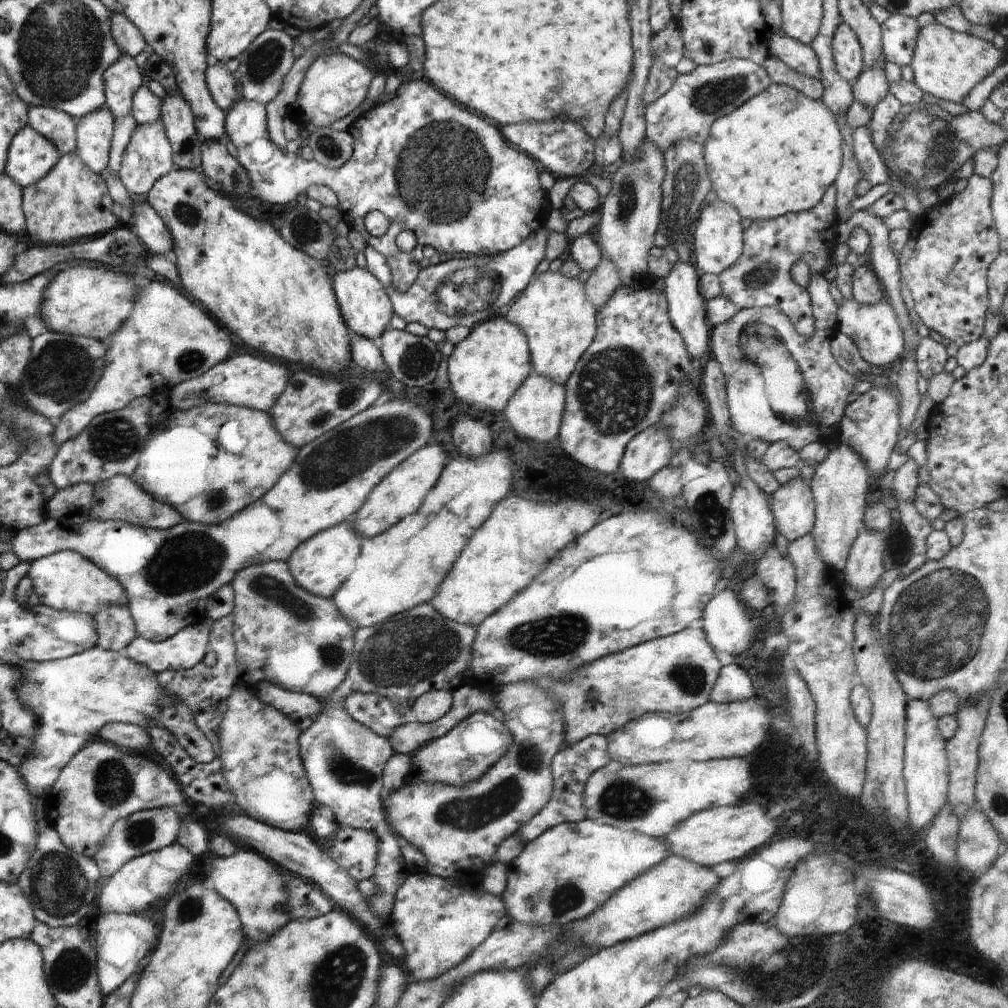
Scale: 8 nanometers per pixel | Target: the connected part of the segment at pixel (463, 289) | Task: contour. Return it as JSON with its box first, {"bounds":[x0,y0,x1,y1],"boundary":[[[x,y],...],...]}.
{"bounds":[364,228,548,332],"boundary":[[[538,228],[518,246],[495,255],[468,254],[468,258],[451,259],[421,268],[416,280],[408,290],[401,292],[392,284],[390,268],[384,256],[374,248],[364,250],[365,269],[382,284],[390,298],[393,311],[406,322],[418,322],[427,329],[437,328],[442,332],[462,325],[473,329],[486,320],[498,317],[500,308],[510,304],[530,282],[538,264],[546,258],[548,233]]]}

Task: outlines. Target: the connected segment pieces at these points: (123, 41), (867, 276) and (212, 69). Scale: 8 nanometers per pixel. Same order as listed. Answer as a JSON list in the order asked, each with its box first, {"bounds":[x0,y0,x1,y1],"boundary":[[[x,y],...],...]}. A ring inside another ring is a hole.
[{"bounds":[112,11,148,56],"boundary":[[[121,11],[112,13],[112,36],[123,55],[138,56],[140,52],[148,49],[142,33],[128,20]]]},{"bounds":[852,264,885,304],"boundary":[[[869,264],[854,266],[852,296],[860,304],[876,304],[885,299],[883,286]]]},{"bounds":[205,62,238,112],"boundary":[[[211,62],[207,66],[205,80],[214,102],[224,112],[232,108],[232,104],[238,98],[235,78],[224,64]]]}]

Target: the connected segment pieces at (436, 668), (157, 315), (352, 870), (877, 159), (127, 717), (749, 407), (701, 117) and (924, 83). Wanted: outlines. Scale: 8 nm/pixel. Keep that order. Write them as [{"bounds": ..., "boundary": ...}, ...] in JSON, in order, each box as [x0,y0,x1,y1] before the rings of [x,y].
[{"bounds":[330,603,476,715],"boundary":[[[430,603],[415,606],[380,624],[357,628],[350,670],[330,698],[343,702],[352,693],[378,694],[406,715],[421,694],[431,690],[452,692],[471,681],[469,668],[476,629],[447,619]]]},{"bounds":[55,280,234,445],"boundary":[[[156,280],[146,286],[138,287],[138,308],[134,308],[134,316],[130,316],[130,320],[126,320],[126,326],[122,327],[122,332],[118,332],[118,336],[116,333],[110,336],[110,340],[108,340],[110,358],[107,356],[107,366],[97,388],[86,402],[77,404],[55,421],[57,444],[61,445],[76,438],[98,415],[128,407],[134,398],[150,397],[157,391],[169,393],[173,386],[202,376],[204,372],[208,372],[210,368],[220,364],[234,352],[230,340],[230,336],[222,330],[222,327],[216,320],[213,320],[208,312],[193,304],[176,287],[172,288],[171,284]]]},{"bounds":[329,827,378,880],"boundary":[[[339,827],[329,856],[350,878],[366,880],[374,876],[378,860],[378,840],[370,830]]]},{"bounds":[852,126,890,186],"boundary":[[[867,126],[852,130],[854,156],[858,160],[858,171],[872,186],[876,186],[890,179],[886,162],[879,150],[872,144],[872,136]]]},{"bounds":[18,647,215,797],"boundary":[[[96,647],[89,651],[78,653],[63,659],[46,662],[23,662],[19,663],[24,672],[24,680],[18,688],[20,702],[28,706],[36,716],[37,728],[34,748],[22,760],[18,769],[29,790],[34,797],[45,795],[60,778],[60,772],[68,766],[70,759],[77,754],[81,748],[94,741],[101,732],[101,728],[108,723],[128,723],[142,726],[146,730],[161,726],[171,732],[182,748],[198,763],[211,763],[215,754],[210,741],[194,722],[194,712],[178,700],[178,696],[172,696],[160,682],[157,674],[144,664],[130,660],[120,651],[108,651]]]},{"bounds":[710,274,859,451],"boundary":[[[812,274],[807,287],[814,315],[812,336],[800,336],[788,316],[774,306],[739,309],[732,318],[710,327],[710,354],[725,376],[730,423],[740,434],[766,440],[768,444],[784,440],[792,450],[798,451],[810,442],[832,444],[837,440],[848,396],[859,378],[846,372],[831,352],[831,339],[838,328],[837,304],[830,294],[829,284],[823,274]]]},{"bounds":[645,58,770,153],"boundary":[[[732,58],[718,64],[698,65],[689,74],[678,75],[668,92],[645,106],[645,136],[662,153],[680,140],[692,139],[703,145],[716,119],[730,114],[766,90],[770,83],[766,68],[752,60]]]},{"bounds":[910,21,1002,104],"boundary":[[[936,21],[920,28],[910,66],[914,72],[914,84],[926,99],[962,104],[968,92],[992,74],[1001,61],[1002,51],[994,48],[991,42],[970,33],[954,32]]]}]

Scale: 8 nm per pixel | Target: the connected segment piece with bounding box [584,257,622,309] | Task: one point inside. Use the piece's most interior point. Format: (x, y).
(601, 284)

